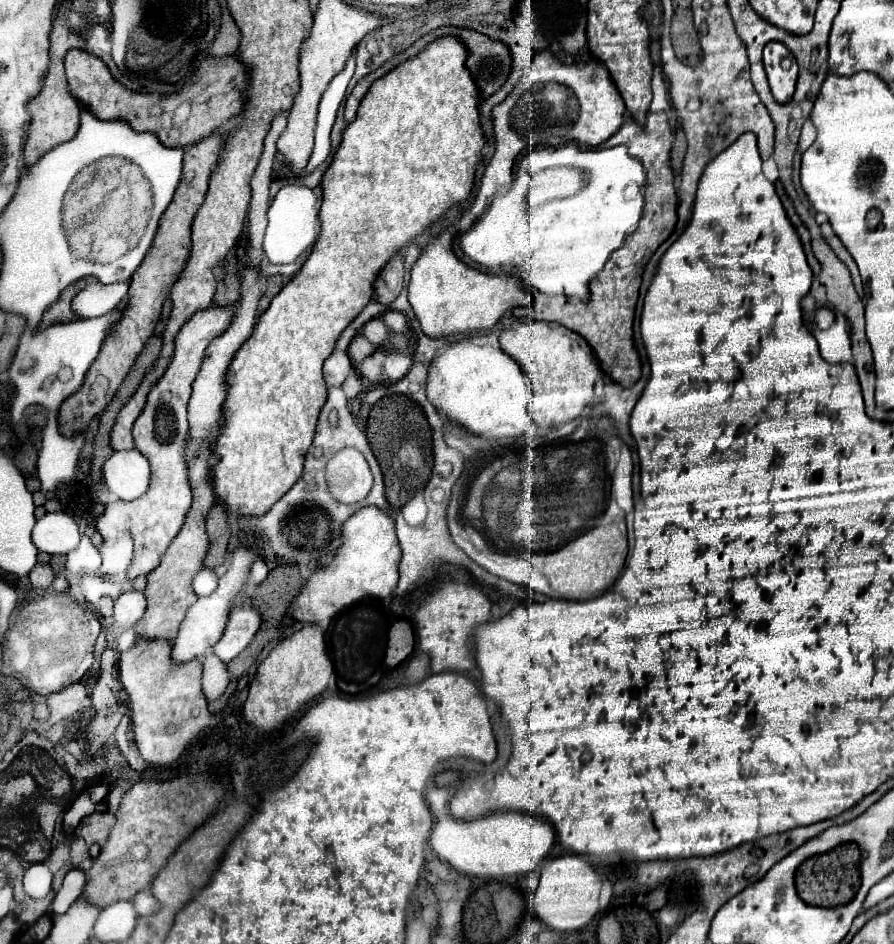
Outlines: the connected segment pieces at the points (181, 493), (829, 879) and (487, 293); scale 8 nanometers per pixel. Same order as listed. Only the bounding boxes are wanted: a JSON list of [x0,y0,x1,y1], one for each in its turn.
[[97,306,233,578],[795,844,861,908],[409,212,533,338]]

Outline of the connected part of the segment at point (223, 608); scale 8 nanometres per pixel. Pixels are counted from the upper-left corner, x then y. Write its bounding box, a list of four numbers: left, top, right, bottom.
[171,546,257,664]

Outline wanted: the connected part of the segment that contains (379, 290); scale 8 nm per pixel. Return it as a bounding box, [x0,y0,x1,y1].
[375,252,403,306]

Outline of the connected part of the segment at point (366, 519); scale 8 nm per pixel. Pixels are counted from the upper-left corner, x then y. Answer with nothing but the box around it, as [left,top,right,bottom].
[289,506,399,624]

